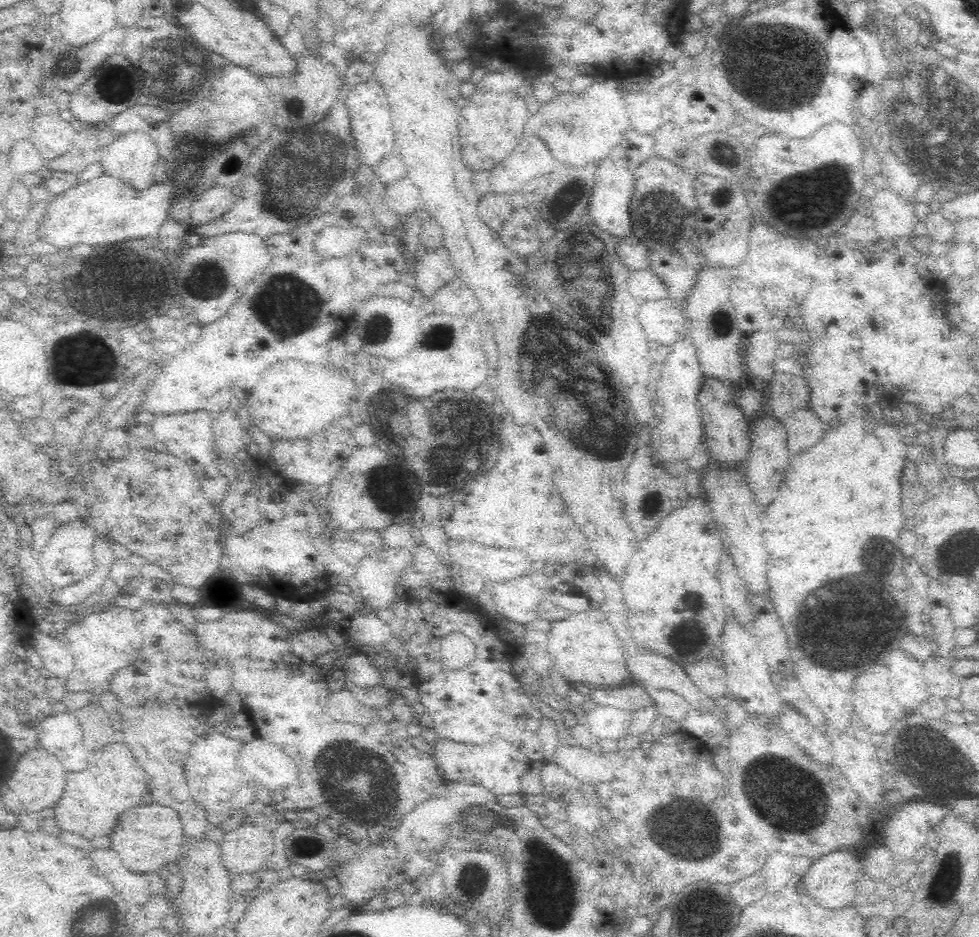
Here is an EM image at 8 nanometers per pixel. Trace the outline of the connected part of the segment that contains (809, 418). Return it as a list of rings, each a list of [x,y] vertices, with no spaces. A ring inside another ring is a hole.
[[[798,405],[783,422],[790,452],[800,452],[816,444],[826,433],[823,423],[811,410]]]

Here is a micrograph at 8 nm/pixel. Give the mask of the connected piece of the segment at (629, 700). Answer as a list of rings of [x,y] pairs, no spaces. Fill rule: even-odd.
[[[640,686],[618,687],[620,690],[600,690],[600,694],[592,694],[596,698],[585,698],[586,701],[595,701],[602,706],[610,704],[616,708],[628,708],[628,710],[638,710],[644,706],[650,706],[652,694],[648,696]]]

